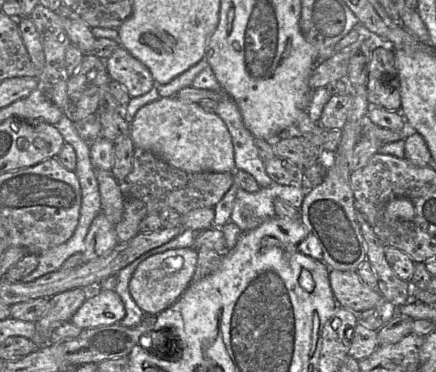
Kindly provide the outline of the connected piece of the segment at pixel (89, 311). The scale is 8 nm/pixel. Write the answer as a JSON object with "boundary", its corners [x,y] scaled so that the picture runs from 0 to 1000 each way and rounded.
{"boundary":[[[202,777],[202,801],[161,866],[188,884],[275,868],[287,823],[264,780]]]}

